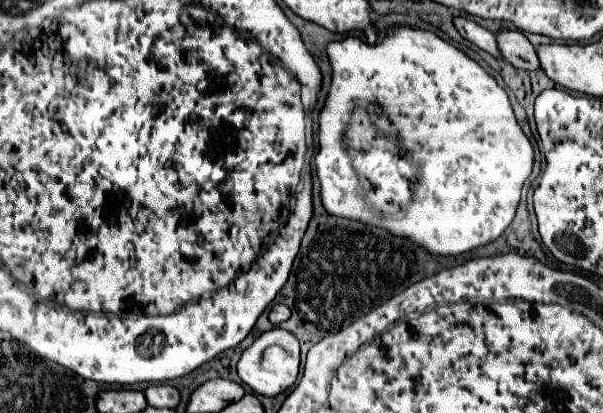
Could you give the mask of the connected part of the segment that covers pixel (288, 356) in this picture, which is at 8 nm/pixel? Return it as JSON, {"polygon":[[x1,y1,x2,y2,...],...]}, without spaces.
{"polygon":[[273,328,269,332,263,332,253,346,249,346,243,354,241,360,237,362,237,374,239,378,255,392,261,396,277,396,285,392,287,388,293,386,295,378,299,372,299,342,291,332]]}

